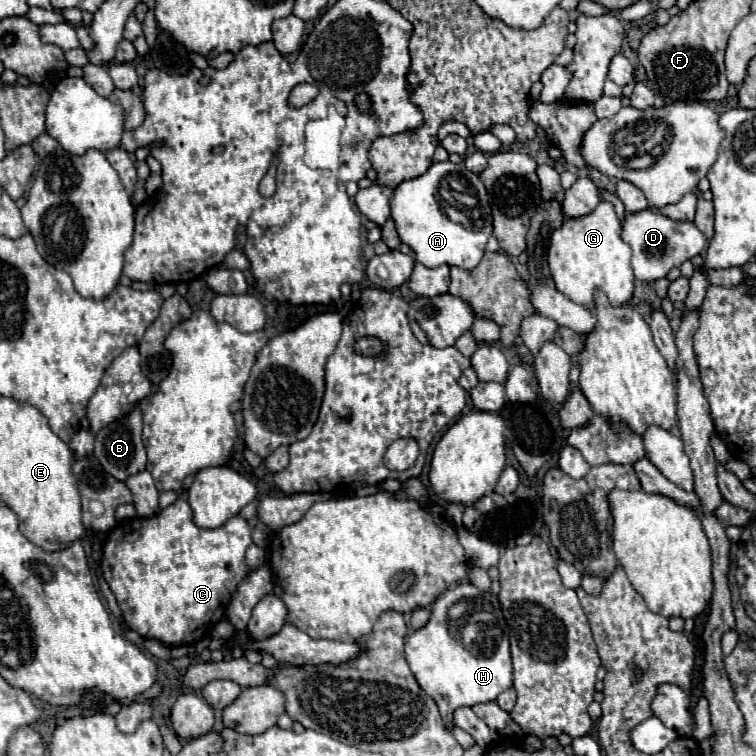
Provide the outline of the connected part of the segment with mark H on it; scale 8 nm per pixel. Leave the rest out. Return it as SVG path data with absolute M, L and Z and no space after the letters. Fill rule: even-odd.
M467 583L467 585L457 585L457 587L453 587L453 589L447 589L447 591L443 591L443 595L439 595L439 599L433 603L433 607L431 607L431 619L429 619L429 623L425 625L425 627L421 627L421 629L417 629L417 631L413 631L409 637L407 637L407 641L405 641L405 655L407 655L407 663L409 663L409 667L411 667L411 671L413 671L413 675L415 675L415 679L417 679L417 683L421 685L421 689L429 695L429 697L433 697L435 699L435 703L437 703L437 707L439 707L439 711L441 711L441 719L443 719L443 725L445 727L451 727L453 725L453 711L457 709L457 707L471 707L471 705L475 705L475 703L487 703L487 701L495 701L497 699L497 695L501 693L501 691L505 691L505 689L509 689L511 685L513 685L513 669L511 669L511 653L509 653L509 631L507 631L507 623L505 623L505 619L503 619L503 613L501 613L501 607L499 607L499 603L497 603L497 597L495 595L489 595L489 593L483 593L483 591L479 591L475 585L471 585L471 583ZM457 603L465 603L465 605L469 605L469 611L467 611L467 619L465 619L465 615L457 621L451 621L449 619L449 609L453 607L453 605L457 605ZM477 611L485 611L485 621L483 619L477 619ZM471 615L477 619L477 621L473 621L473 623L483 623L483 627L481 627L481 631L479 631L479 635L475 637L475 641L471 643L471 645L465 645L463 641L461 641L461 635L457 635L457 623L469 623L471 621Z

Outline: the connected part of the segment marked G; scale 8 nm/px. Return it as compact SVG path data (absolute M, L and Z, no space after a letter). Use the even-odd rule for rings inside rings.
M601 201L587 217L571 219L563 223L559 231L553 231L549 245L549 269L555 287L579 305L595 307L595 291L603 291L613 307L621 307L631 299L631 247L621 239L621 221L617 219L611 203Z

